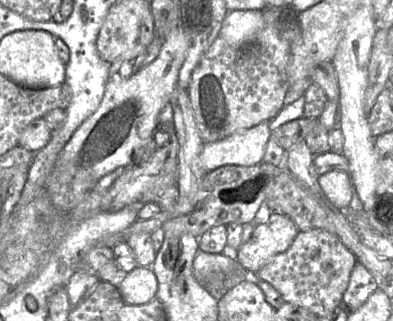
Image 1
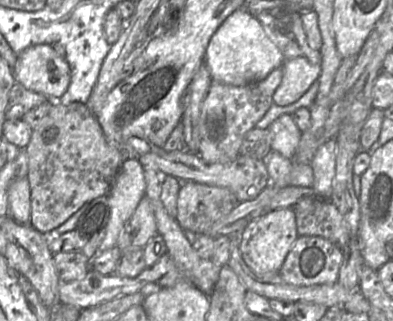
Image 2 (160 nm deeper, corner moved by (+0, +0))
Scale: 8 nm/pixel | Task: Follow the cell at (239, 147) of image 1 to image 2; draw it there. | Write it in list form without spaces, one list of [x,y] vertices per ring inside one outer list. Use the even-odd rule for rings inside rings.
[[[304,57],[285,60],[282,81],[273,95],[273,103],[288,106],[298,101],[320,77],[322,67]]]

